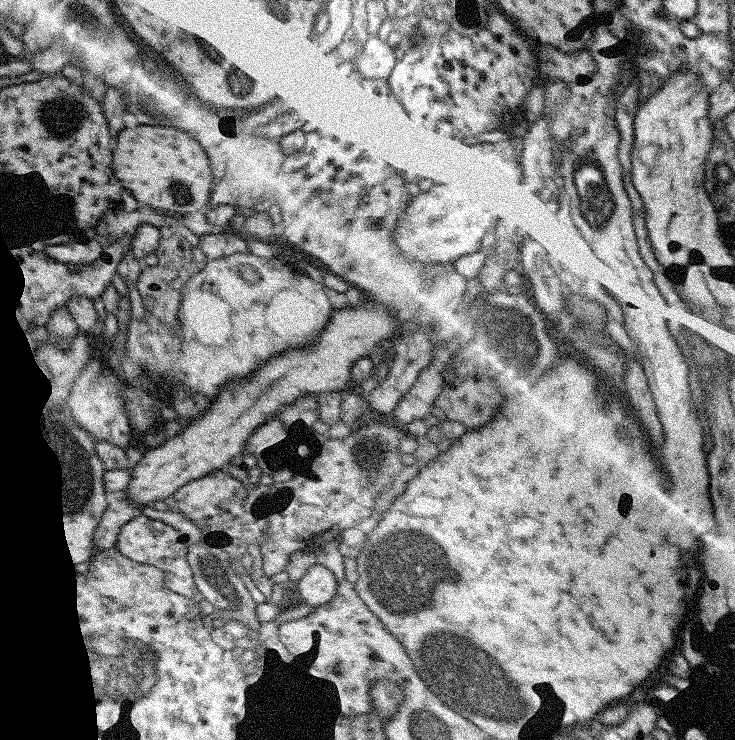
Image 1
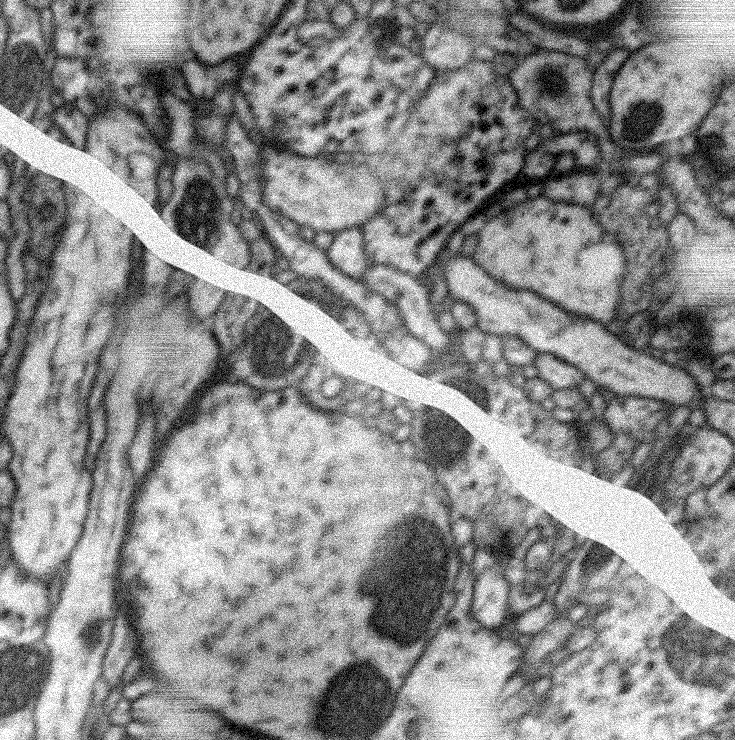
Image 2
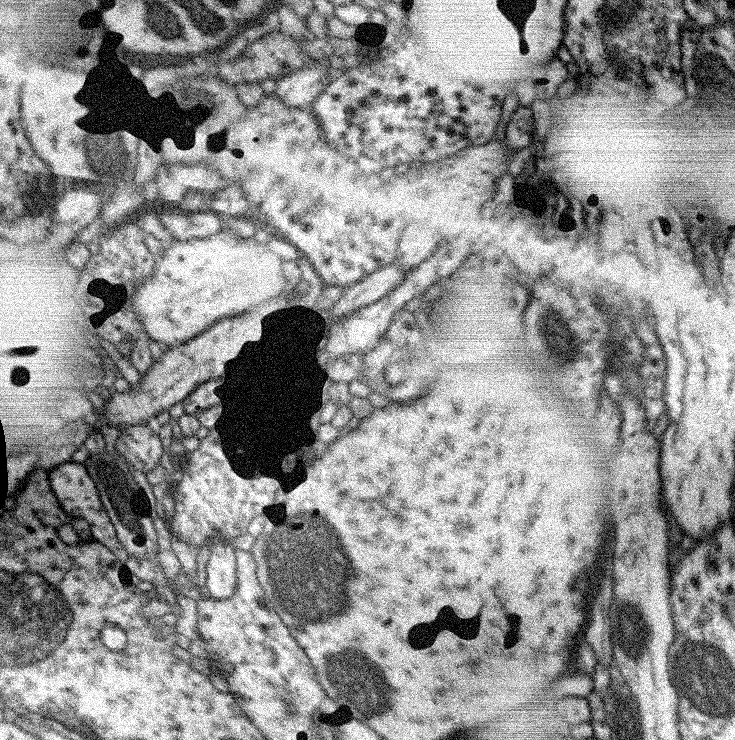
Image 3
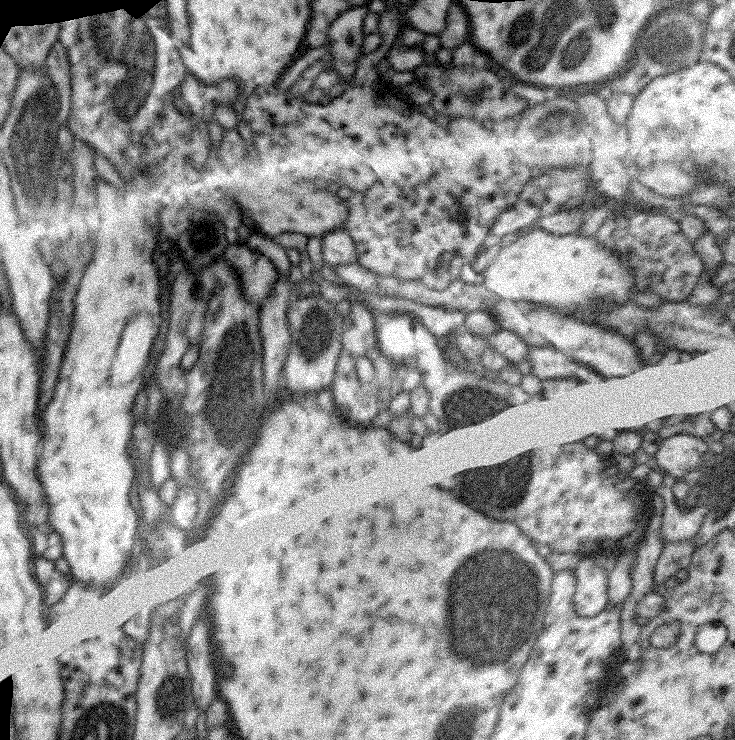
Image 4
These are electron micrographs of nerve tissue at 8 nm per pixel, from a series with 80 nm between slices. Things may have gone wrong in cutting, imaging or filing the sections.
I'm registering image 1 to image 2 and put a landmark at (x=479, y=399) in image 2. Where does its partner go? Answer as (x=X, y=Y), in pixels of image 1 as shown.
(x=352, y=451)

